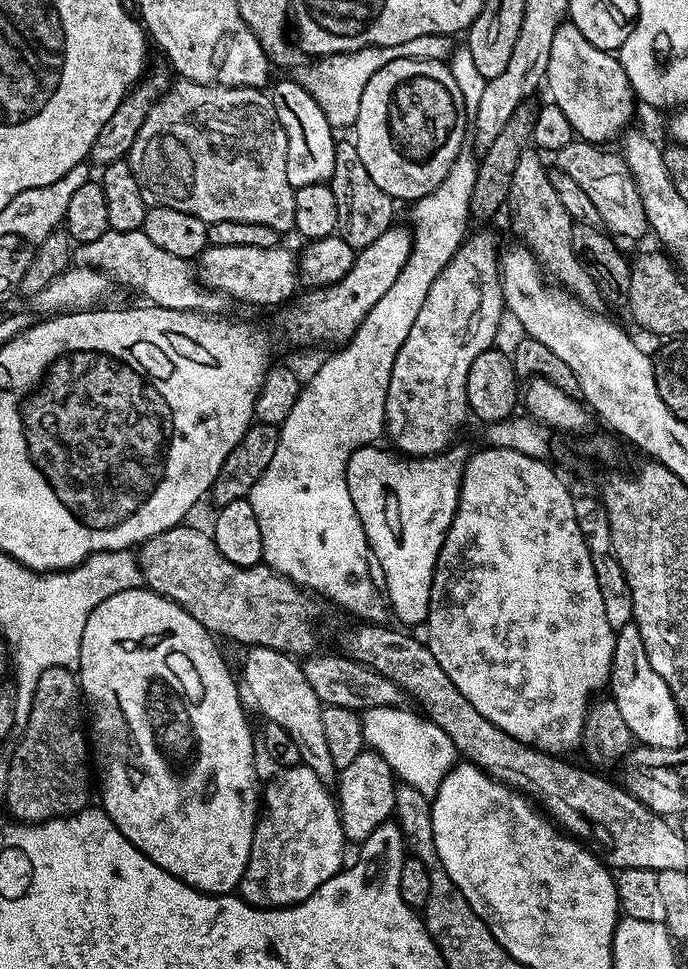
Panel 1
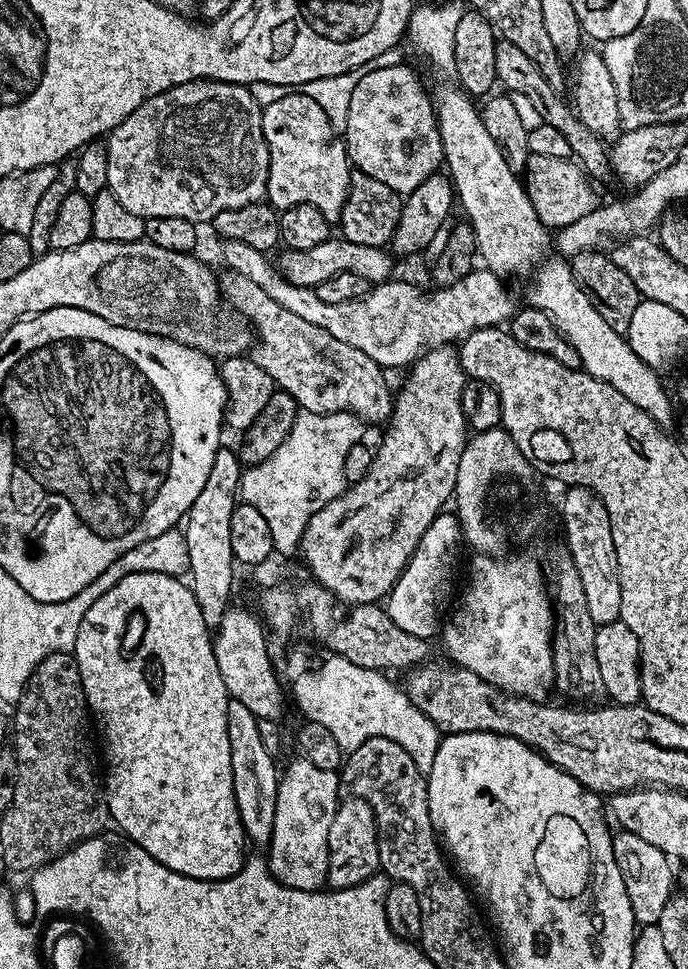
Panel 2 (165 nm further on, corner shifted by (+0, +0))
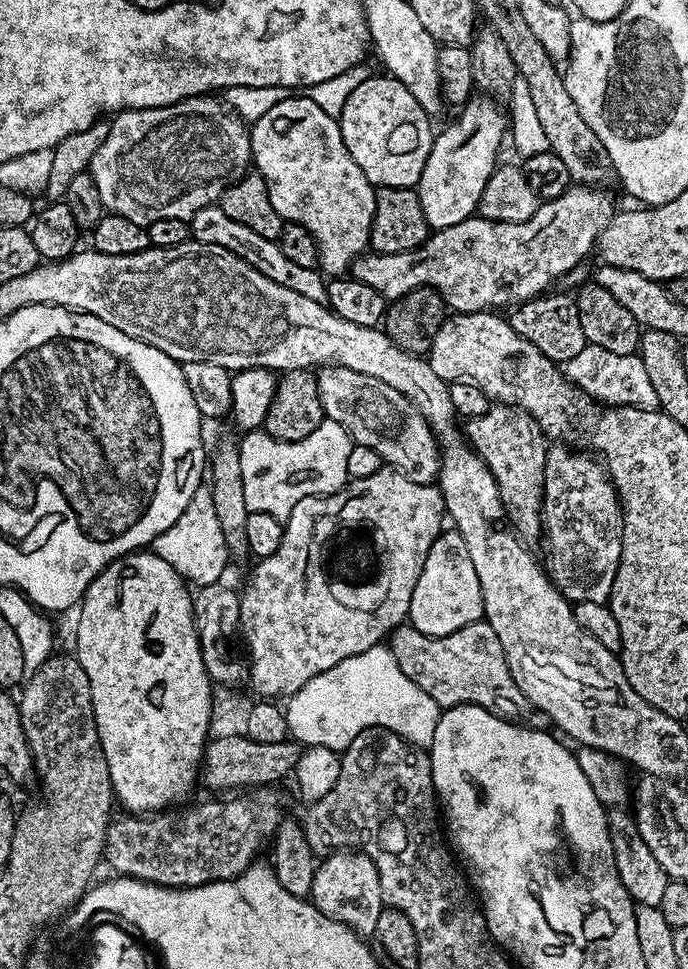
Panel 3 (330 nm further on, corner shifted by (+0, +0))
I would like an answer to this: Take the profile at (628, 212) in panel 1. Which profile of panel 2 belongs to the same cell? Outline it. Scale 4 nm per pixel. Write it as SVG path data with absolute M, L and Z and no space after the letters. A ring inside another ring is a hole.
M531 154L524 167L522 179L524 189L528 191L528 197L538 218L549 230L570 226L570 222L589 216L598 207L598 199L596 200L595 194L592 193L593 185L575 159L549 158L547 154Z

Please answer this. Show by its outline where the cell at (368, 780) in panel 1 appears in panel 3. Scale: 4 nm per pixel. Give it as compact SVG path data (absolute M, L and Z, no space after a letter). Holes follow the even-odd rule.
M363 850L327 853L316 865L310 900L318 910L322 910L322 914L350 926L365 938L371 937L380 909L385 907L384 899L380 897L378 870L372 857Z

